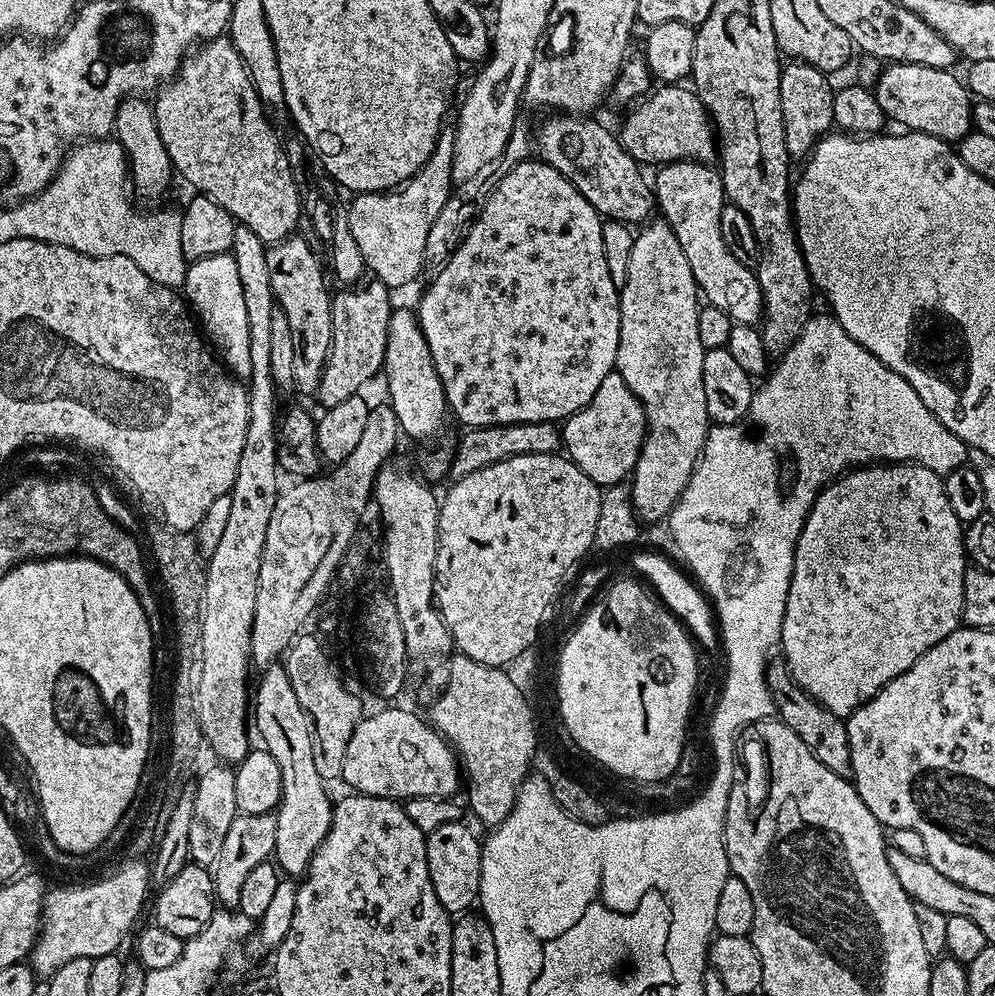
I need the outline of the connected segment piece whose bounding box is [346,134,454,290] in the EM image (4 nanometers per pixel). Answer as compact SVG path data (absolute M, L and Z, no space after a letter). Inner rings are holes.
M444 134L436 141L436 151L424 163L423 168L399 190L389 192L362 192L351 197L352 205L346 208L348 225L358 242L358 250L364 259L364 267L372 272L379 283L389 290L404 288L424 266L426 238L434 218L449 206L448 195L453 195L452 159L454 135Z

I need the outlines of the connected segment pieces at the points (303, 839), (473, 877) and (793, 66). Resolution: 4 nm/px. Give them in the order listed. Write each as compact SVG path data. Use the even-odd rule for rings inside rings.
M283 663L268 665L259 673L260 685L254 688L254 728L260 731L259 743L271 754L282 770L282 794L274 815L278 822L278 838L274 838L275 863L288 878L300 878L308 870L308 863L318 850L322 838L330 830L333 797L328 797L326 781L314 766L314 738L312 717L298 702L294 686L290 686L290 674Z
M464 822L443 824L438 830L427 833L426 862L430 870L430 882L434 886L434 894L438 894L438 902L450 914L464 914L468 908L480 899L480 850L481 837L475 836Z
M788 62L783 65L780 73L780 97L782 98L782 122L786 130L786 150L789 157L807 157L812 149L833 131L834 102L832 97L834 95L834 88L833 85L828 85L828 80L829 77L825 73L820 72L809 64Z

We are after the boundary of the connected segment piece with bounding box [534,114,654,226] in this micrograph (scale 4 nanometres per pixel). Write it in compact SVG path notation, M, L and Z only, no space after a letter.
M571 114L549 116L552 117L534 136L544 163L563 174L601 217L619 220L629 226L643 225L653 215L652 210L654 212L654 188L649 177L647 180L640 173L641 165L627 153L613 130L611 132L598 121L590 120L594 118Z

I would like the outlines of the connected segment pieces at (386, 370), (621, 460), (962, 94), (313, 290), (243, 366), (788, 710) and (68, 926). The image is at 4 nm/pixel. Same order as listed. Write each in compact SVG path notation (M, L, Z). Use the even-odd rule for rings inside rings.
M397 307L393 311L386 338L382 380L388 383L387 403L394 410L405 437L424 440L443 426L444 412L446 416L444 387L432 361L430 346L426 346L417 313L413 309L411 312L408 308Z
M614 370L602 378L602 386L594 390L592 401L563 421L562 448L586 478L599 484L601 489L611 488L614 484L625 483L636 471L647 426L639 398L626 386L622 374Z
M894 64L888 68L874 83L878 106L883 115L897 120L901 129L908 132L925 132L939 140L959 142L963 136L973 131L972 105L965 81L955 76L955 71L947 68L935 68L925 64Z
M300 234L281 240L268 248L266 266L270 266L270 286L276 295L279 308L290 322L294 338L294 378L297 389L302 393L315 393L320 387L324 373L324 363L328 361L328 351L332 345L332 298L328 284L324 281L324 272L312 253L312 248L300 237Z
M223 252L191 261L182 292L203 335L210 341L228 371L237 378L251 377L250 321L246 319L246 302L242 299L242 282L238 278L238 266L234 258Z
M783 662L769 663L764 670L764 677L768 683L778 719L786 726L790 726L790 730L794 730L794 734L798 734L798 738L802 738L806 746L810 746L810 754L814 754L814 758L818 758L822 766L834 770L834 774L839 776L851 777L850 734L845 717L836 716L829 708L821 706L810 694L806 694L806 690L802 690L802 686L798 686L798 682L792 680L788 665Z
M129 859L113 876L105 880L96 880L93 884L84 884L81 888L56 888L44 897L40 931L30 953L30 967L37 977L47 978L58 970L58 966L66 966L70 958L86 958L111 956L116 947L128 936L132 927L137 927L136 919L144 908L144 899L148 896L150 887L150 864L147 859Z

